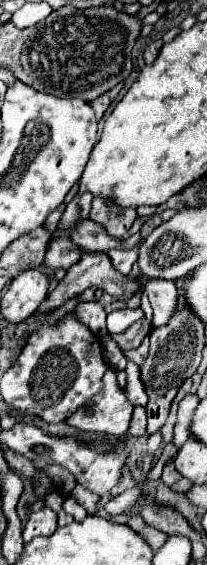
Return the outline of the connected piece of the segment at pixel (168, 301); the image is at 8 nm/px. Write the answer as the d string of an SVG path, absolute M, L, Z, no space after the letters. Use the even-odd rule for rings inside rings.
M143 275L139 277L139 283L145 281L143 291L147 293L151 305L153 305L153 327L161 327L165 321L173 317L173 311L177 307L177 297L179 291L173 285L173 281L165 279L145 279Z

